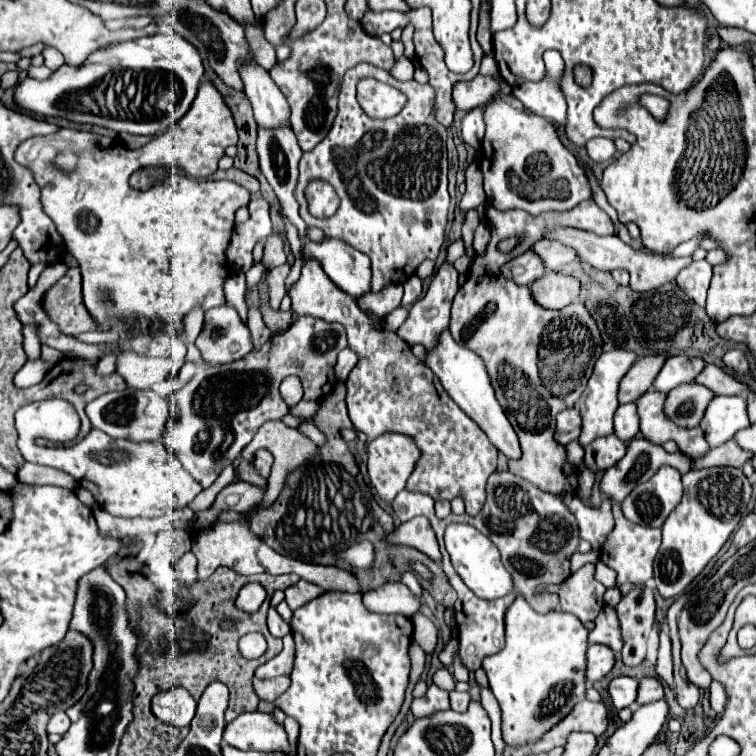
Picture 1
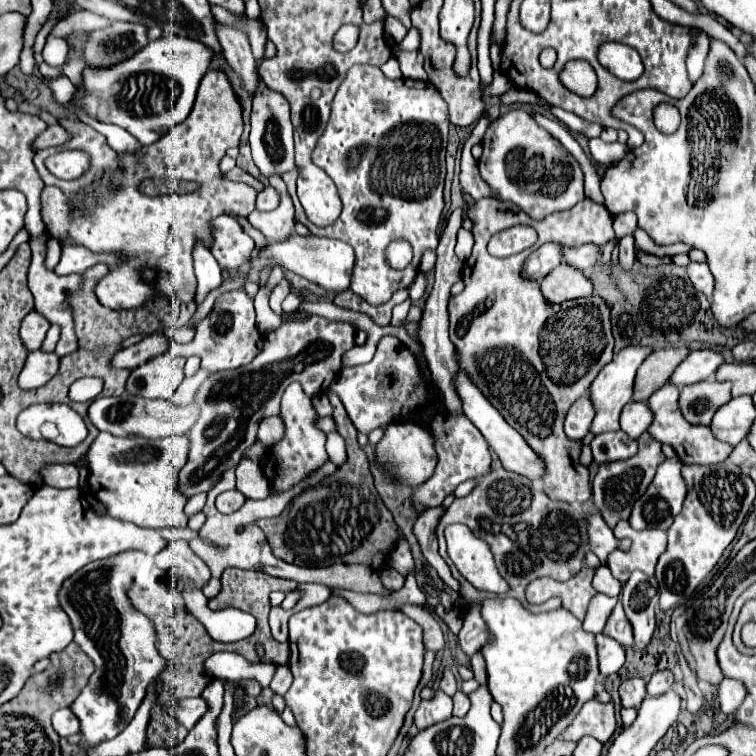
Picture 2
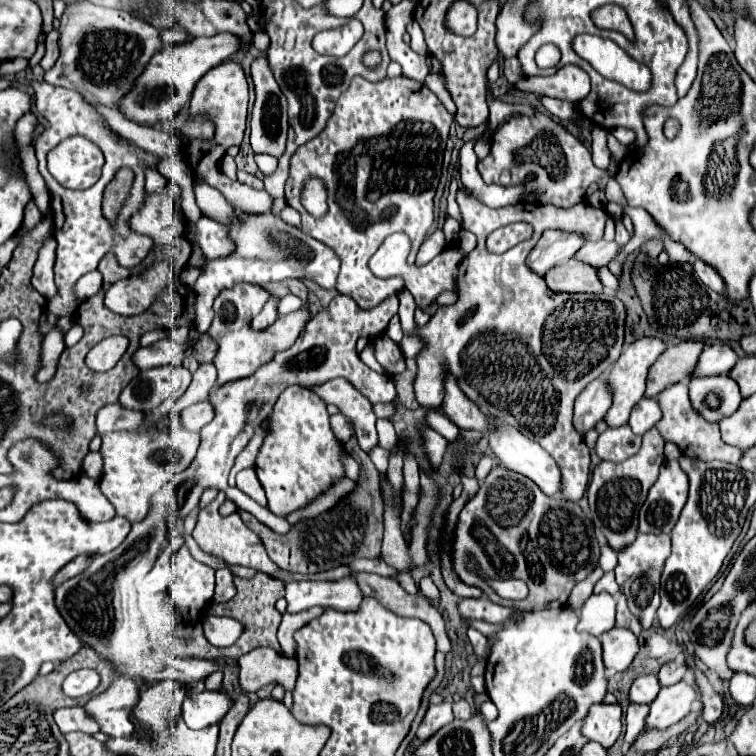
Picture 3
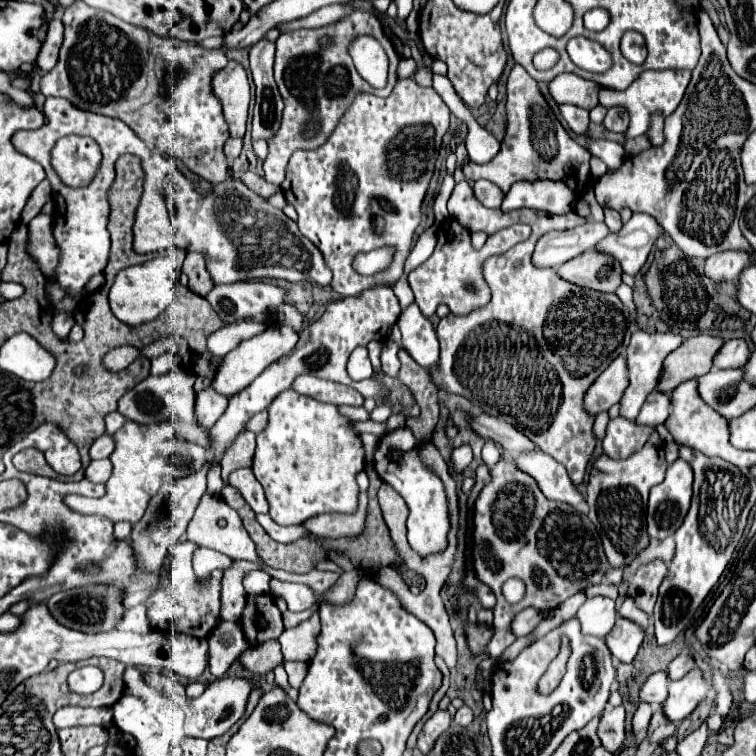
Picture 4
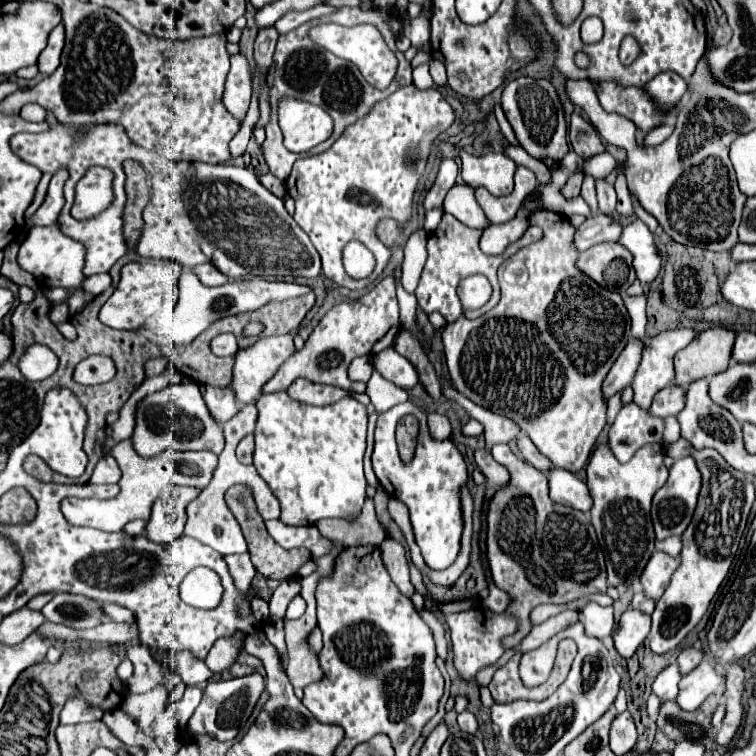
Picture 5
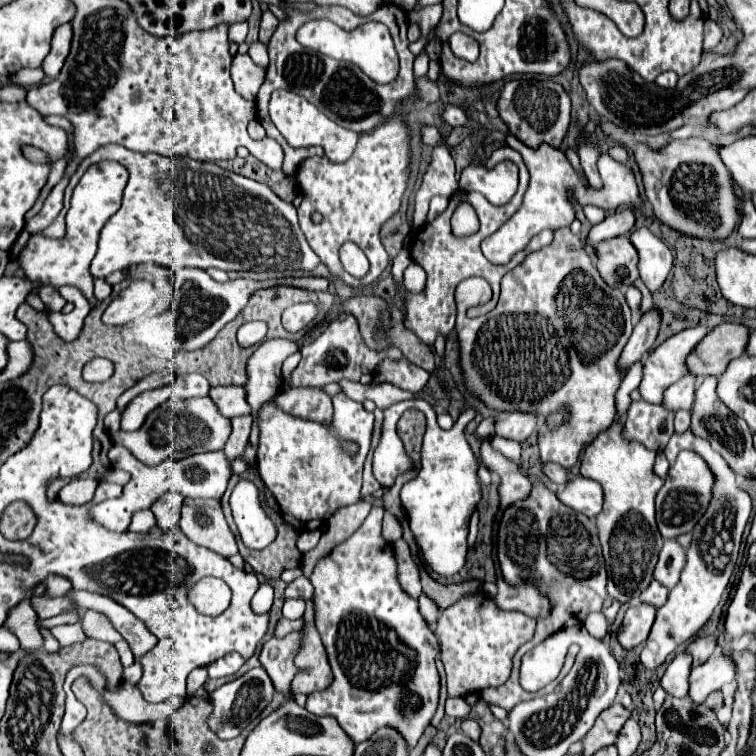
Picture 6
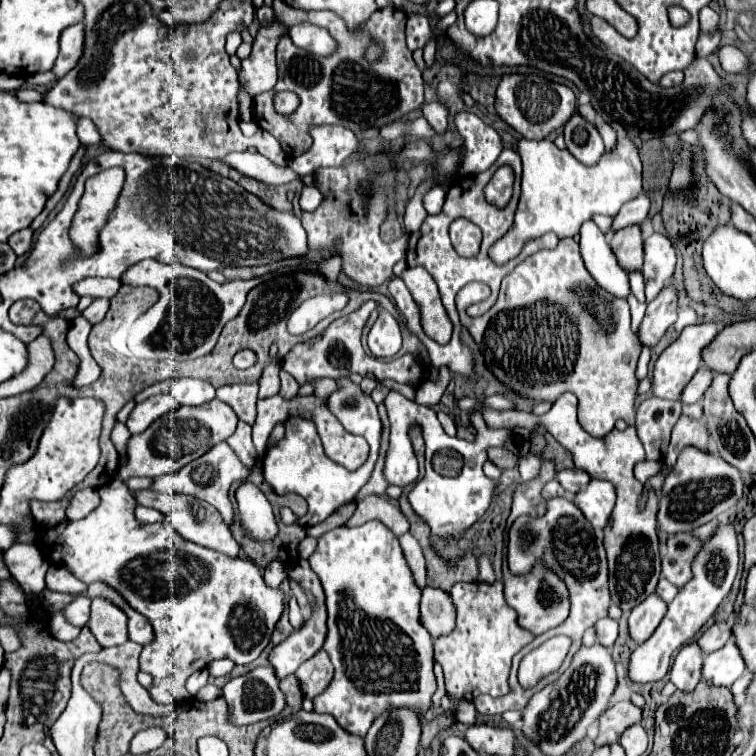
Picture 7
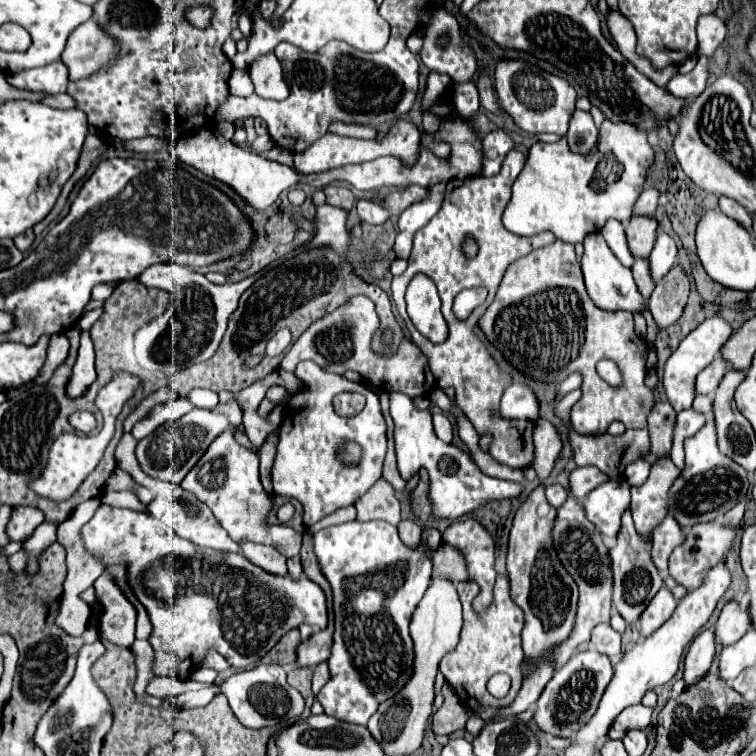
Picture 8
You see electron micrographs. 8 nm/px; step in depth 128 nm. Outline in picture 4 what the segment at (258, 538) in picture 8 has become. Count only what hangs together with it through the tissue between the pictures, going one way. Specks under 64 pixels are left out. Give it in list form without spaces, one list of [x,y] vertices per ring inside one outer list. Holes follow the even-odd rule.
[[[126,422],[120,428],[120,432],[114,434],[114,442],[116,442],[116,450],[110,456],[114,470],[112,470],[110,480],[106,482],[106,494],[102,498],[84,498],[84,496],[76,496],[76,494],[68,494],[64,498],[64,504],[72,512],[108,518],[114,524],[120,520],[136,524],[144,516],[150,498],[156,496],[156,492],[166,482],[170,482],[172,478],[184,478],[188,474],[194,474],[194,472],[202,470],[206,464],[204,448],[194,446],[194,444],[190,446],[190,444],[178,442],[174,438],[172,440],[156,440],[152,428],[144,428],[136,422]]]

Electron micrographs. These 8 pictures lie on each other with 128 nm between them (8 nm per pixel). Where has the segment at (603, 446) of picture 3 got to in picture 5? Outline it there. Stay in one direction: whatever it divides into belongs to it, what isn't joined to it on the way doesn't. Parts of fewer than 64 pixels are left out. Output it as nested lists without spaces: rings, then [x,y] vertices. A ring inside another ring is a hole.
[[[626,404],[610,426],[608,444],[620,462],[628,462],[644,444],[662,444],[664,418],[652,416],[638,404]]]

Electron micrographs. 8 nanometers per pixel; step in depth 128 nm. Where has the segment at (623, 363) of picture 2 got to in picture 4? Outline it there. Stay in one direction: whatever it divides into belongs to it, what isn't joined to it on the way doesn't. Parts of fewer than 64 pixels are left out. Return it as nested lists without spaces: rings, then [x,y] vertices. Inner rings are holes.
[[[636,328],[632,332],[632,338],[630,338],[630,344],[628,344],[628,350],[626,350],[626,360],[628,360],[628,372],[630,372],[630,386],[626,388],[622,400],[620,400],[620,414],[634,420],[646,400],[646,396],[650,392],[654,392],[658,388],[658,382],[660,382],[660,372],[662,372],[662,366],[664,366],[664,360],[666,356],[676,350],[680,344],[684,342],[684,338],[676,332],[656,332],[656,334],[648,334],[648,332],[642,332],[640,328]]]

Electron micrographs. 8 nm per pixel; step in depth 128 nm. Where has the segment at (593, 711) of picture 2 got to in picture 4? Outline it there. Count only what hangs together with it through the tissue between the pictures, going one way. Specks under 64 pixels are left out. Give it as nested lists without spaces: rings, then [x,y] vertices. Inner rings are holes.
[[[624,706],[602,712],[598,736],[602,740],[602,746],[612,754],[616,754],[624,748],[624,742],[626,742],[626,712],[624,712]]]

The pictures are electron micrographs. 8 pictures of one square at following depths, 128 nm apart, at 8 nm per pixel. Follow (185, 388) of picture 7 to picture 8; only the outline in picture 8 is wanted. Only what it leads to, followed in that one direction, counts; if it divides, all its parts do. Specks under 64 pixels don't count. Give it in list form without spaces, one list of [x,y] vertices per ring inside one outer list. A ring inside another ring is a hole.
[[[194,388],[188,394],[188,400],[196,406],[196,408],[206,408],[212,410],[218,406],[218,394],[214,394],[212,390],[202,390],[202,388]]]

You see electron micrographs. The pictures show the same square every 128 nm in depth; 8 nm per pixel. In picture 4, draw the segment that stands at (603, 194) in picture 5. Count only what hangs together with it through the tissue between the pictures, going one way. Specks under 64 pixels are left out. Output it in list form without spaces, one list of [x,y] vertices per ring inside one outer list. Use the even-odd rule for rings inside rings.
[[[604,206],[604,216],[606,216],[606,226],[610,228],[610,232],[618,232],[620,228],[622,228],[622,222],[620,222],[620,214],[614,210],[614,208],[610,208],[610,206]]]

